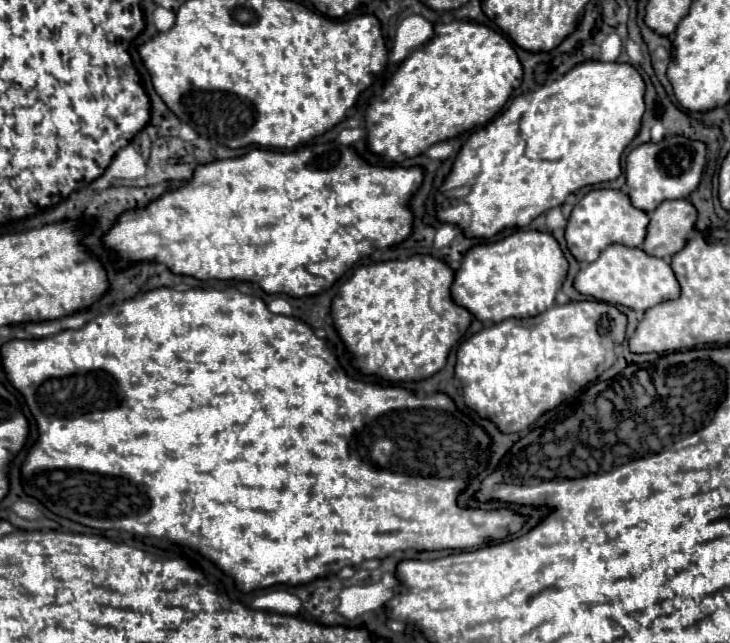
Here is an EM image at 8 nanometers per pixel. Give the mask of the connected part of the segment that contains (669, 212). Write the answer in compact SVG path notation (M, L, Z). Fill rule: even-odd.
M687 199L663 201L653 213L643 243L643 251L653 257L669 259L679 253L697 221L697 209Z

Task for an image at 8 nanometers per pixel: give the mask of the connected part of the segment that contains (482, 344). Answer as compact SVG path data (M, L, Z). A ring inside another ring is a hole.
M571 301L565 305L553 305L535 317L505 319L483 327L457 349L455 375L463 383L465 403L481 417L497 423L497 427L505 433L523 431L543 413L559 407L587 383L593 383L599 375L603 375L603 371L615 363L613 347L619 347L625 341L625 329L627 317L615 305L603 301Z

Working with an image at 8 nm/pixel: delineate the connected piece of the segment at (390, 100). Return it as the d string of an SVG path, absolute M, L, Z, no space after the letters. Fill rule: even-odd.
M467 19L437 23L433 39L413 51L383 93L371 99L365 113L369 149L395 163L417 157L437 141L485 125L507 103L521 79L523 67L517 53L497 31Z

